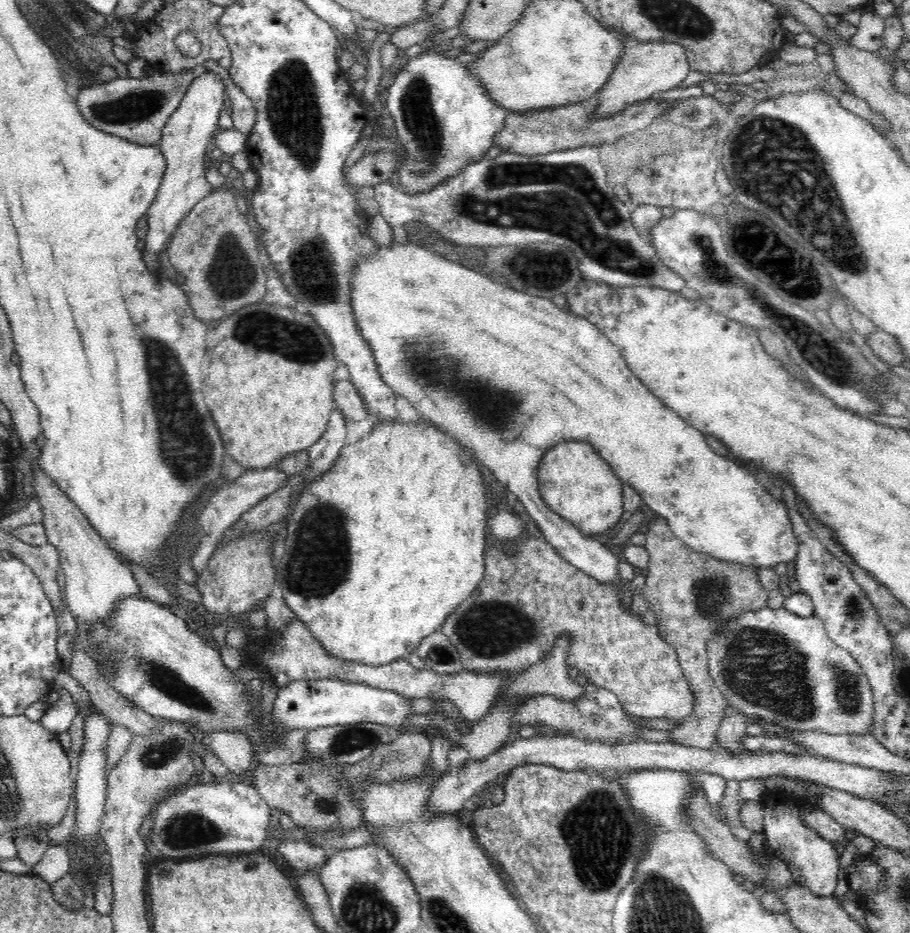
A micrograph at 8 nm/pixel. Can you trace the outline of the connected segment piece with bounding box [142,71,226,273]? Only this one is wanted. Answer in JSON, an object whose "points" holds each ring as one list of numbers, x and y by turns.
{"points":[[213,73,196,76,190,83,187,93,180,101,178,108,169,116,162,132,161,153,167,160,165,173,156,198,146,212,149,229,145,236,145,246,142,253,146,266,157,273,162,266,160,252,171,239,181,220,197,202,205,196,210,196,214,187,206,180,204,169,204,154,214,130,218,128,220,112,226,101,224,85,220,77]]}

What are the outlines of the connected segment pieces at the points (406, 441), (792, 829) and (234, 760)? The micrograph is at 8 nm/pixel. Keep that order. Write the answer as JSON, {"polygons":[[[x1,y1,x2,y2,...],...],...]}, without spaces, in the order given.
{"polygons":[[[425,418,402,419,396,423,377,424,364,438,344,446,340,456,330,470,313,482,299,498,293,509,293,516,287,520,284,553,277,565,276,580,284,588,284,598,295,616,308,627,312,636,328,651,340,660,351,660,368,666,390,664,398,658,408,658,412,650,433,632,440,631,448,616,477,590,485,573,486,530,488,491,476,462,466,454,460,454,456,448,462,448,456,440,450,440,446,434,438,432,434,426,424,424]],[[789,793,785,799,784,807,776,807,774,804,780,803,780,796,766,796,766,808,763,812,764,833,770,850,788,867,796,883,804,885,823,898,834,895,839,871,839,856,834,844,822,838,802,821,802,815,798,810,804,802,803,799]],[[211,732,201,738,207,750,213,752,215,758,219,758,228,768,229,772,234,772,238,776,249,776,253,773,250,767,252,764,252,746,246,742,246,737,239,732]]]}

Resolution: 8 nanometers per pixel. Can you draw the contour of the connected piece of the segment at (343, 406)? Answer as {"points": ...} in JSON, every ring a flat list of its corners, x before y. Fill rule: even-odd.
{"points":[[349,379,335,382,334,406,343,412,346,423,363,421,369,414,359,394]]}

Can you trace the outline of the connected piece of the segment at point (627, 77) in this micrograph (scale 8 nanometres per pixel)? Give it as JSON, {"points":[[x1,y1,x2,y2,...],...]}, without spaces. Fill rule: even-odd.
{"points":[[636,42,622,54,608,82,603,86,598,100,598,108,592,114,596,117,609,117,626,106,639,100,673,95,676,86,690,74,690,65,683,46,673,42]]}

